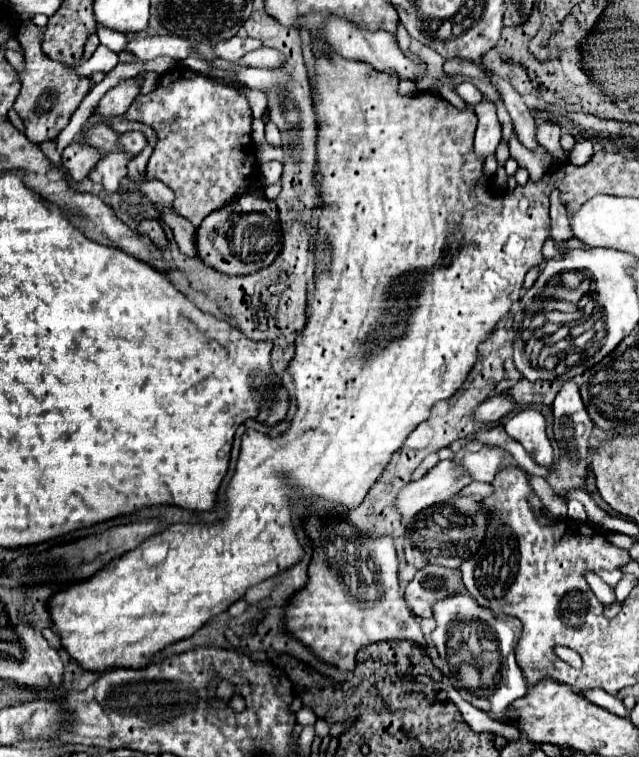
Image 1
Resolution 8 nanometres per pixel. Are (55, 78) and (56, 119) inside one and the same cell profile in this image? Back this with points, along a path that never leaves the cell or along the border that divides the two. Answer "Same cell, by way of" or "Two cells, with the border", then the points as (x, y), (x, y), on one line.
Same cell, by way of (53, 99)

